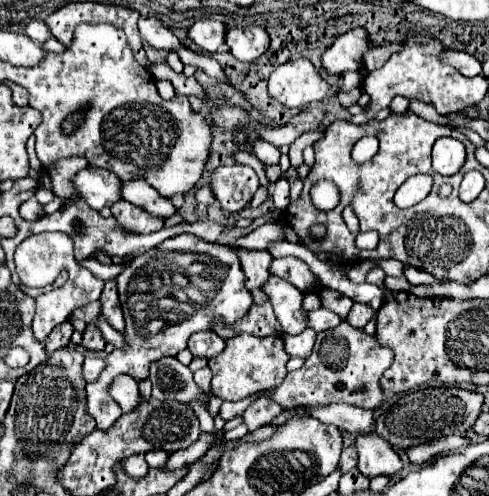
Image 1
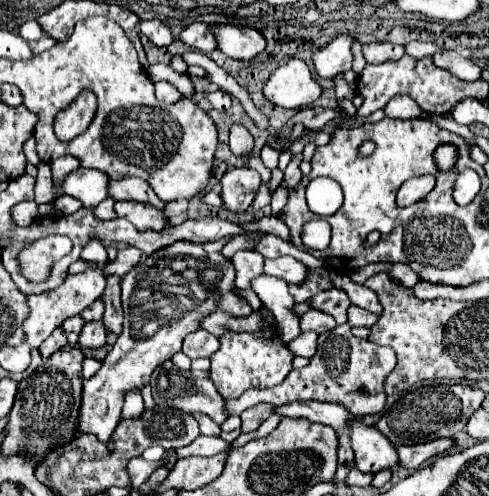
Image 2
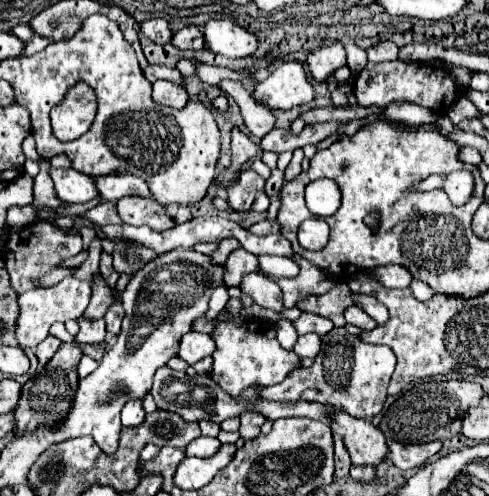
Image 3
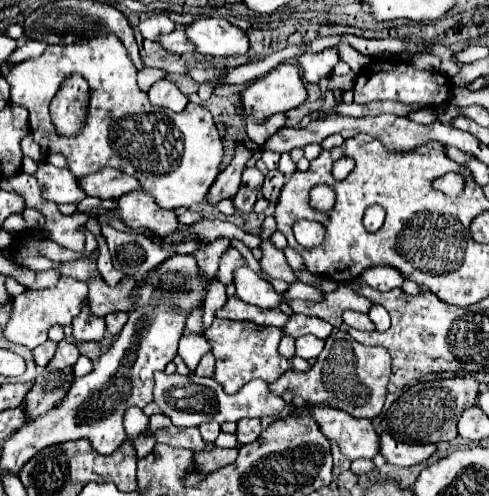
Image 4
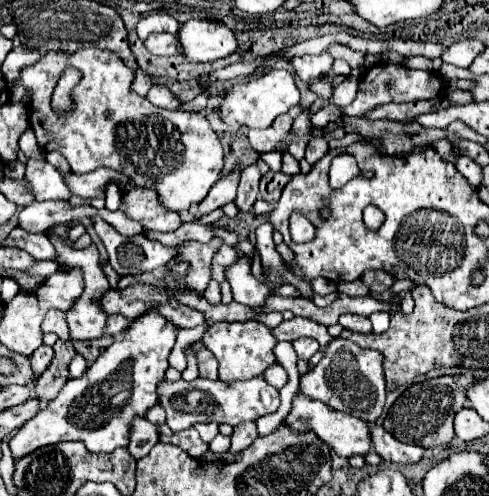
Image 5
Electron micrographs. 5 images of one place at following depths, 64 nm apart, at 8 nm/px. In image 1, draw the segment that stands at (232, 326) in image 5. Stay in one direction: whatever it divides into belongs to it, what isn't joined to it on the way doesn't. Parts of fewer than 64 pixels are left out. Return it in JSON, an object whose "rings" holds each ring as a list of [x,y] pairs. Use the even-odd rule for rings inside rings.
{"rings":[[[238,334],[226,340],[226,348],[208,360],[212,370],[212,392],[222,400],[242,400],[260,390],[274,390],[282,384],[286,376],[286,362],[290,356],[284,350],[282,336],[252,336],[252,334]]]}

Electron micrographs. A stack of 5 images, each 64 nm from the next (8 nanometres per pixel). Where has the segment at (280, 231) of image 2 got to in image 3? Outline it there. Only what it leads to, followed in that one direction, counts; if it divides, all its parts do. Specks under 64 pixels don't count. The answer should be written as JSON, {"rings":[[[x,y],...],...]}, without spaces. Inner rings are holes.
{"rings":[[[264,219],[249,228],[249,231],[258,236],[265,236],[272,233],[280,232],[280,224],[278,220]]]}

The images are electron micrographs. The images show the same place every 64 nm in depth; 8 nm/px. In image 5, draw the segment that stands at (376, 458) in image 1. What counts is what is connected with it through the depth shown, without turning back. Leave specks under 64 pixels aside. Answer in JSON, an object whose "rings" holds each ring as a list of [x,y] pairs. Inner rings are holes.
{"rings":[[[298,392],[298,396],[294,396],[292,400],[292,408],[288,412],[288,416],[284,418],[284,424],[292,430],[298,430],[298,432],[308,432],[308,430],[314,430],[314,434],[324,442],[328,444],[336,454],[340,456],[354,456],[354,454],[360,454],[364,456],[372,446],[370,446],[370,430],[368,430],[368,424],[360,418],[354,418],[350,414],[344,414],[344,412],[338,412],[338,410],[332,410],[328,408],[324,402],[318,402],[318,400],[310,400],[306,396],[302,396],[302,392]]]}

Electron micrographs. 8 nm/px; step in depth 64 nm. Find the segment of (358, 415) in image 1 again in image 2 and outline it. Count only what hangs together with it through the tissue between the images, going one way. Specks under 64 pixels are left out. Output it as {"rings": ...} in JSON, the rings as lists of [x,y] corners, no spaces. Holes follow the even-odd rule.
{"rings":[[[292,402],[284,406],[276,406],[274,414],[288,418],[308,418],[312,422],[328,424],[332,428],[344,428],[354,418],[344,406],[328,404],[328,402]]]}

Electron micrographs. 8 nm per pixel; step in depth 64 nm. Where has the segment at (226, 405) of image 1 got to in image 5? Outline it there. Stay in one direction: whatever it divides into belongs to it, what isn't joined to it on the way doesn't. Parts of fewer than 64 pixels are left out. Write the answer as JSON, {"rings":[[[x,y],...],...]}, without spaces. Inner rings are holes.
{"rings":[[[334,338],[326,348],[326,356],[300,378],[300,392],[312,400],[322,400],[332,410],[340,410],[362,418],[364,422],[376,422],[382,414],[386,400],[386,380],[382,370],[382,354],[376,350],[364,350],[352,340]],[[272,364],[272,368],[268,368],[268,372],[264,372],[264,378],[268,384],[272,384],[278,390],[288,382],[288,376],[280,364]]]}

